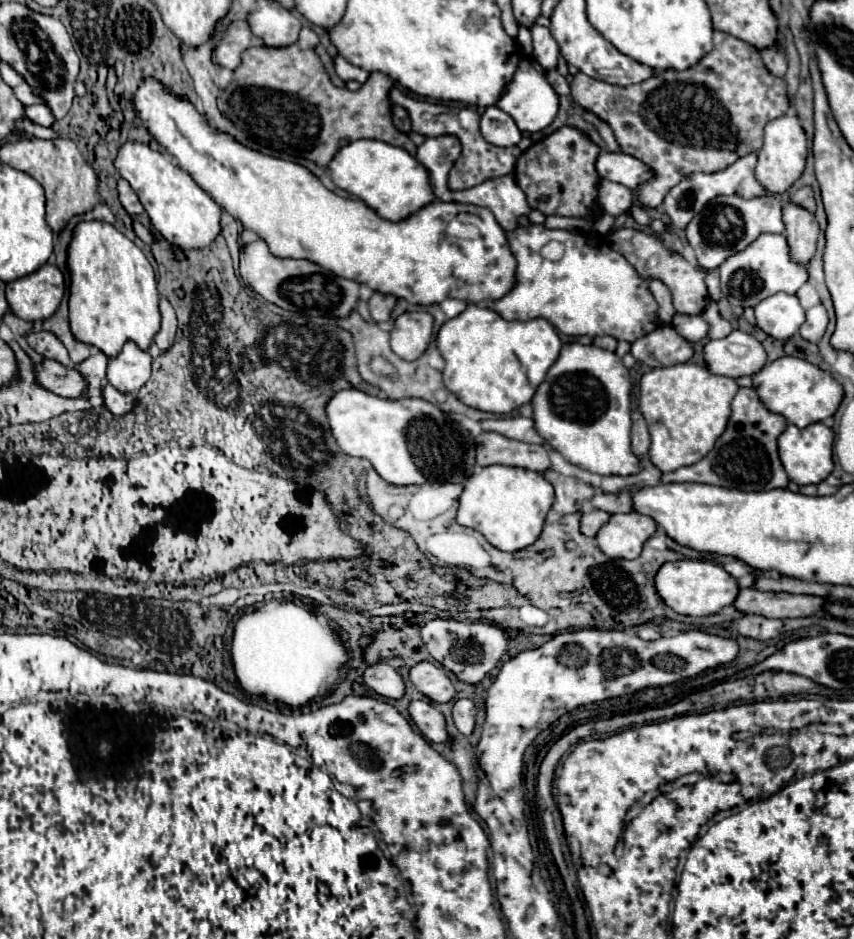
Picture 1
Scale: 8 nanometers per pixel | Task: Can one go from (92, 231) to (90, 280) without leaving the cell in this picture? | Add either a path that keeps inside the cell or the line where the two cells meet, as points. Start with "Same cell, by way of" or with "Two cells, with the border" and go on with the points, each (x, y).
Same cell, by way of (83, 266), (90, 276)

